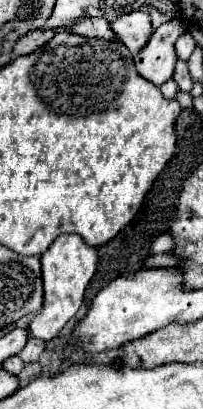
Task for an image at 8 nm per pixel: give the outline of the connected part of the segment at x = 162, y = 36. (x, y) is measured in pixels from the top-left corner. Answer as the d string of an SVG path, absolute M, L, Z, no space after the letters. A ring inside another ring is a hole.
M176 18L156 28L150 40L146 42L146 46L134 58L138 74L156 86L170 80L174 74L176 60L178 60L174 42L184 30L186 30L186 22L176 20Z

